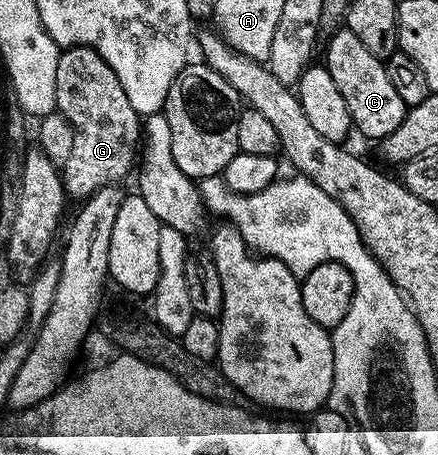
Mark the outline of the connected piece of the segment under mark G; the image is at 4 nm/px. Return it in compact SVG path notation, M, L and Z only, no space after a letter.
M72 45L60 52L55 107L75 129L73 151L61 166L63 190L68 198L92 197L101 187L122 182L122 177L136 168L137 150L141 145L141 115L133 111L133 103L129 103L121 79L113 75L113 67L88 45Z

